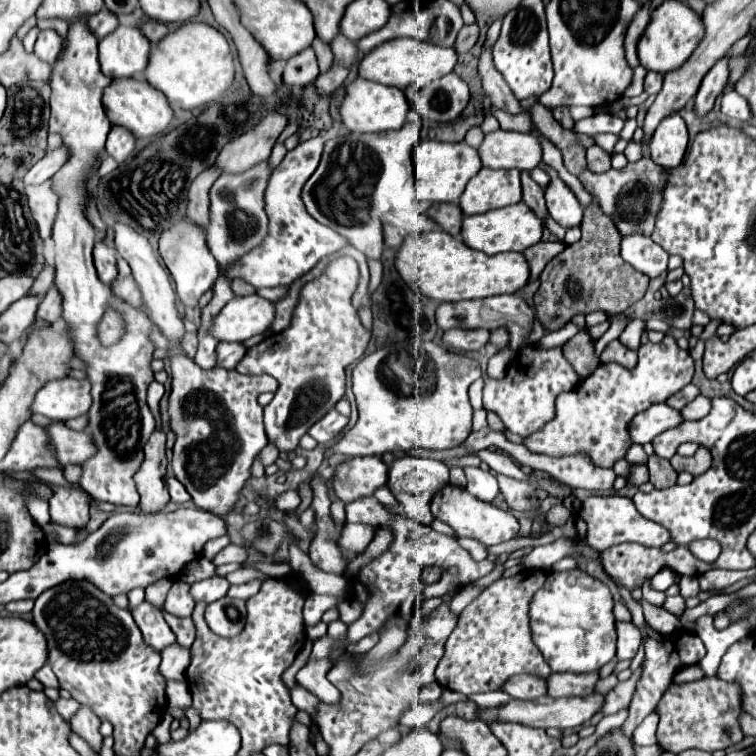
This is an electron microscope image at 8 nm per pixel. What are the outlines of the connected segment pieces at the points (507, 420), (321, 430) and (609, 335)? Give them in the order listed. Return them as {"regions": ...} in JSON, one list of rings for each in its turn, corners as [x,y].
{"regions":[[[[529,345],[513,359],[503,379],[493,379],[483,373],[483,381],[483,407],[497,413],[509,431],[527,437],[555,417],[555,397],[563,391],[575,389],[575,385],[579,383],[579,375],[565,359],[563,345],[551,349]]],[[[331,409],[323,419],[319,419],[311,429],[309,429],[309,435],[317,441],[317,443],[327,443],[331,439],[335,439],[343,427],[347,425],[347,417],[343,417],[341,413],[337,413],[335,409]]],[[[611,319],[611,327],[609,327],[609,331],[597,341],[597,355],[607,347],[609,341],[613,341],[613,339],[617,339],[617,337],[621,335],[621,331],[625,329],[625,325],[627,325],[627,319],[617,319],[617,321]]]]}

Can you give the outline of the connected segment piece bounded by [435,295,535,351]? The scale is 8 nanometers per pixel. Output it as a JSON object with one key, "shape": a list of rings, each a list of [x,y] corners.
{"shape":[[[499,295],[499,297],[487,297],[483,301],[457,301],[457,303],[441,303],[435,311],[435,319],[437,325],[447,331],[453,327],[463,327],[463,329],[489,329],[495,331],[497,327],[507,327],[509,329],[509,345],[513,351],[519,351],[525,341],[523,337],[531,331],[533,327],[533,317],[535,317],[535,309],[529,307],[525,303],[525,299],[517,297],[517,295]]]}

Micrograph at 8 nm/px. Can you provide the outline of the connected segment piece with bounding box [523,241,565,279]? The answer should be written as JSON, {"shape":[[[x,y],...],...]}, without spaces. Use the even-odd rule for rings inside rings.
{"shape":[[[539,241],[539,243],[531,245],[527,251],[523,251],[523,255],[531,267],[531,279],[537,279],[539,273],[545,269],[545,265],[563,249],[565,249],[565,245],[561,241]]]}

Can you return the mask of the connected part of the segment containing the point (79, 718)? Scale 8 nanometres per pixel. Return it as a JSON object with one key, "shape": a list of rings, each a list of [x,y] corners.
{"shape":[[[81,707],[81,711],[71,719],[73,731],[79,737],[83,737],[91,745],[91,749],[97,753],[103,745],[103,735],[99,733],[99,725],[101,725],[99,717],[95,713],[91,713],[91,709],[87,709],[87,707]]]}

